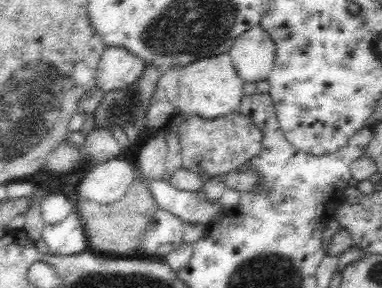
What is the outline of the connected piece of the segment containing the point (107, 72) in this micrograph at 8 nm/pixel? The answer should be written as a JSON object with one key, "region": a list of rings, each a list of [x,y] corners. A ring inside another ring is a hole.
{"region":[[[120,45],[108,46],[96,68],[97,86],[107,91],[131,84],[142,73],[146,61]]]}

